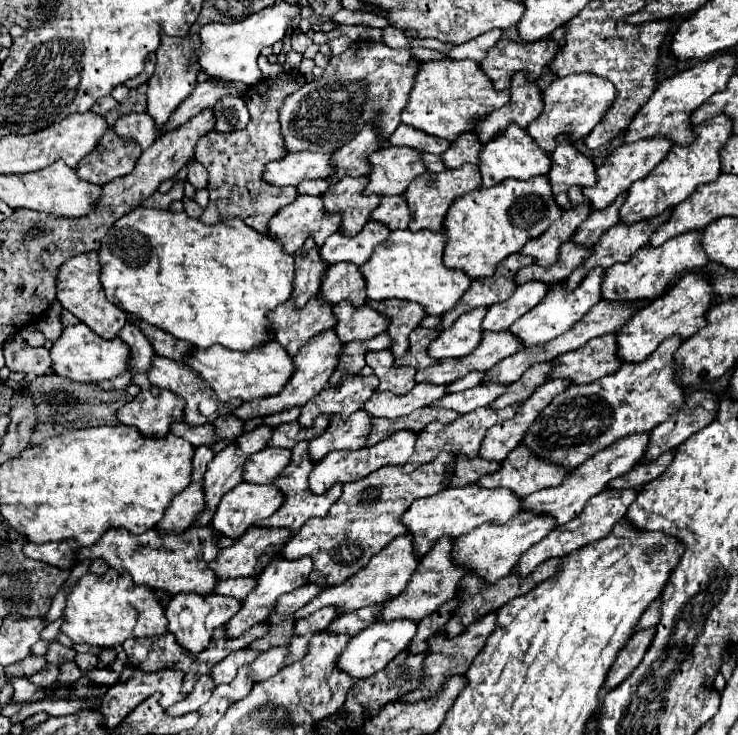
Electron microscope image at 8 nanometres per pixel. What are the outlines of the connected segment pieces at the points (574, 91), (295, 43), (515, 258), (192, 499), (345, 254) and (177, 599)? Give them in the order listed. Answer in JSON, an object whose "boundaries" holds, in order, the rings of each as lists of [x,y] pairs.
{"boundaries":[[[[576,73],[562,79],[554,79],[542,91],[542,99],[544,99],[542,115],[526,127],[526,133],[538,143],[538,147],[542,147],[542,151],[550,155],[556,149],[558,135],[570,137],[572,143],[586,137],[602,119],[602,115],[610,109],[614,97],[616,97],[614,85],[608,79],[592,75],[592,73]]],[[[296,27],[294,29],[294,35],[292,35],[292,49],[298,51],[298,53],[304,53],[310,43],[312,43],[312,39],[306,33],[302,33],[300,27]]],[[[514,253],[506,257],[506,261],[498,263],[498,269],[492,277],[482,281],[472,281],[470,289],[462,295],[460,305],[474,309],[474,307],[490,307],[494,303],[506,301],[516,289],[514,285],[516,271],[528,267],[532,261],[534,261],[532,257],[526,257],[522,253]]],[[[192,483],[188,485],[178,497],[170,501],[166,507],[166,513],[162,521],[158,523],[158,531],[168,531],[168,533],[184,533],[194,519],[200,515],[204,507],[204,493],[202,493],[202,483]]],[[[368,221],[366,227],[354,237],[334,233],[320,247],[322,261],[326,261],[326,265],[334,265],[342,261],[362,265],[368,261],[374,247],[386,241],[388,235],[390,235],[390,229],[386,229],[386,225],[380,225],[378,221]]],[[[178,593],[172,597],[172,601],[166,607],[168,631],[176,637],[178,645],[182,649],[198,655],[210,643],[214,629],[220,625],[226,625],[238,613],[240,605],[242,605],[242,601],[238,601],[234,597],[222,597],[216,593],[210,593],[210,597],[202,597],[200,593]]]]}

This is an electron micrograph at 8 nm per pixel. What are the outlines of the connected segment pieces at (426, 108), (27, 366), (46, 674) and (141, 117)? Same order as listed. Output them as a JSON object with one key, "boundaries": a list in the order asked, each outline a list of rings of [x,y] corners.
{"boundaries":[[[[470,59],[424,61],[418,67],[408,105],[402,111],[402,123],[420,129],[424,133],[430,133],[434,137],[454,141],[458,133],[472,131],[472,125],[476,123],[478,115],[486,115],[494,109],[500,109],[508,101],[510,101],[508,91],[494,91],[492,81],[488,81],[482,69]]],[[[6,343],[4,355],[6,355],[6,367],[10,371],[20,371],[26,375],[46,375],[52,371],[50,351],[44,347],[24,345],[18,353],[18,343]]],[[[46,667],[30,677],[30,681],[36,683],[38,687],[50,687],[56,679],[58,679],[58,667]]],[[[128,113],[114,123],[114,131],[122,137],[132,137],[142,149],[148,149],[156,137],[158,129],[154,129],[154,119],[148,113]]]]}

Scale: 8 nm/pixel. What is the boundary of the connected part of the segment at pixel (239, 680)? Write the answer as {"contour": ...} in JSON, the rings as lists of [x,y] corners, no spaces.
{"contour":[[[246,665],[238,669],[238,675],[234,677],[234,681],[226,683],[226,685],[218,685],[218,697],[226,697],[226,693],[230,693],[230,697],[238,697],[238,699],[244,699],[250,689],[252,689],[252,681],[248,679],[248,673],[246,673]]]}

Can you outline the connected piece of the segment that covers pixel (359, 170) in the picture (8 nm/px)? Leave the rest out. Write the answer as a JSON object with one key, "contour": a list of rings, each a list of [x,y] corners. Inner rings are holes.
{"contour":[[[368,123],[350,143],[346,143],[344,147],[340,147],[338,151],[332,153],[334,173],[330,173],[326,177],[326,181],[330,181],[330,185],[334,185],[336,181],[340,181],[346,175],[364,177],[366,173],[370,173],[370,165],[368,165],[366,157],[370,157],[370,153],[374,153],[374,149],[380,149],[380,143],[378,143],[378,135],[376,135],[374,127]]]}

